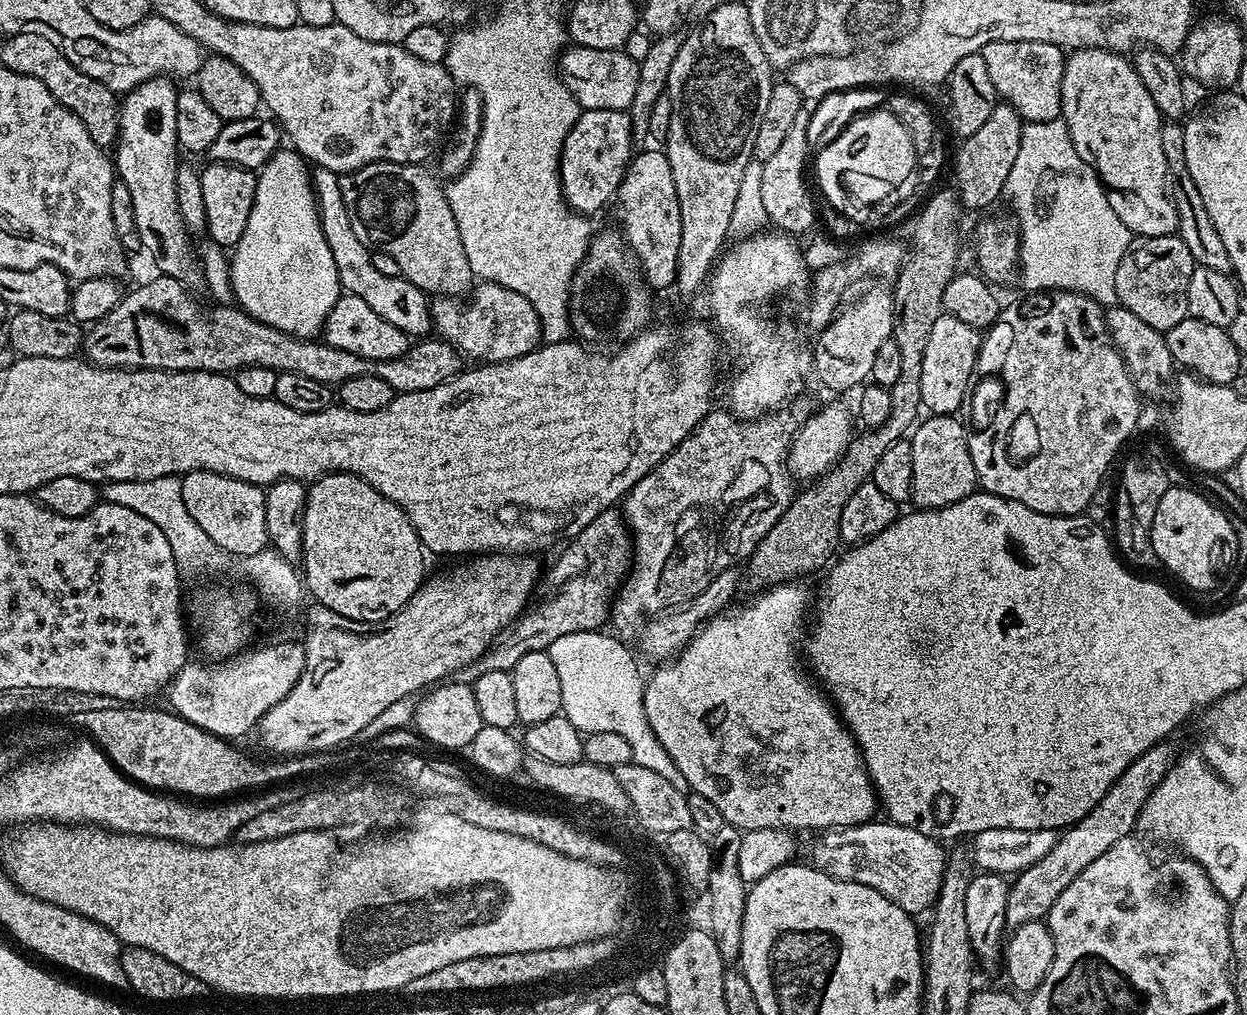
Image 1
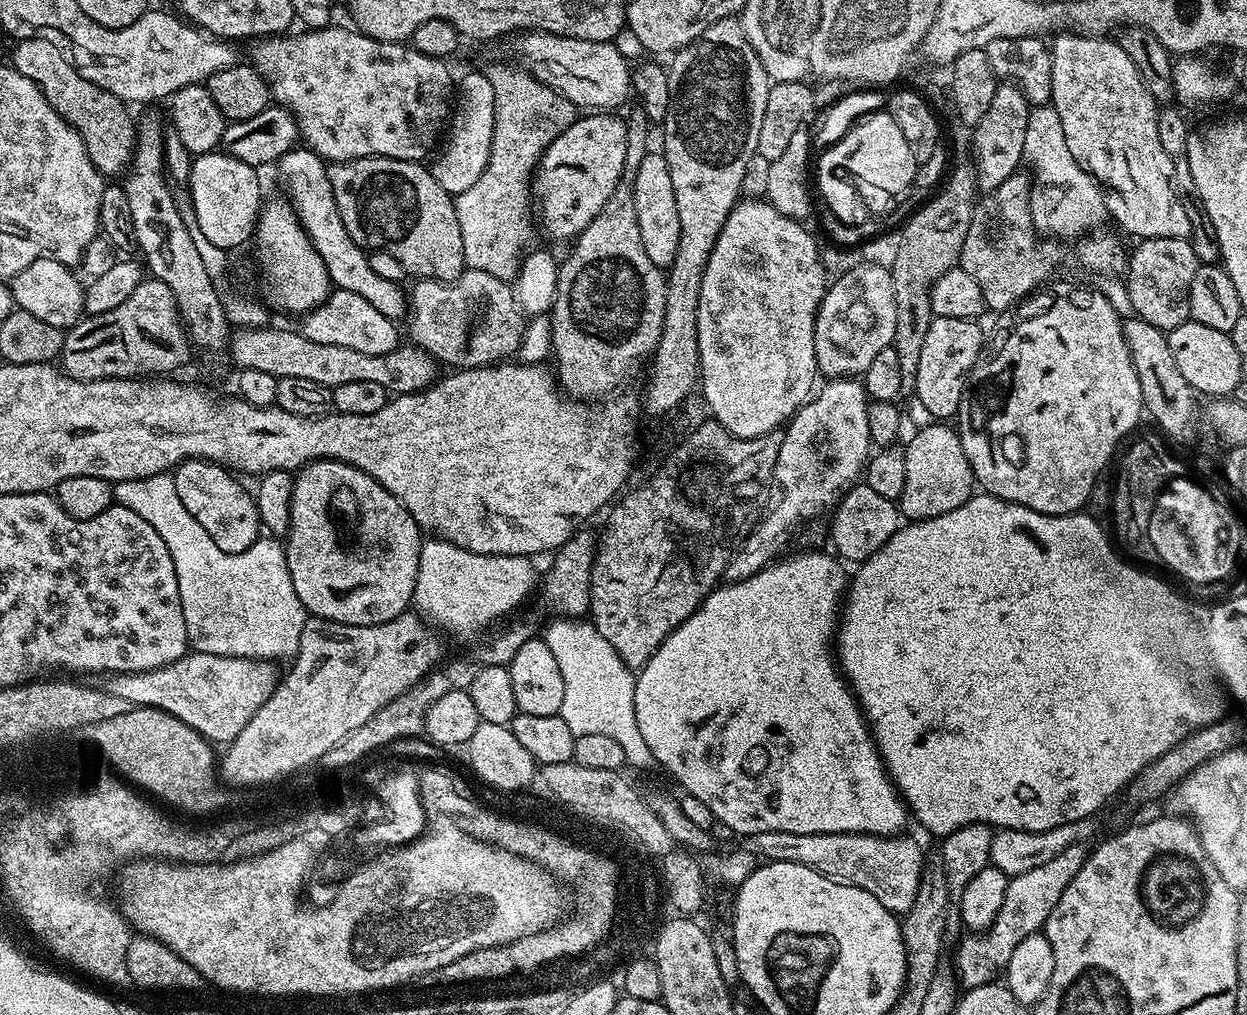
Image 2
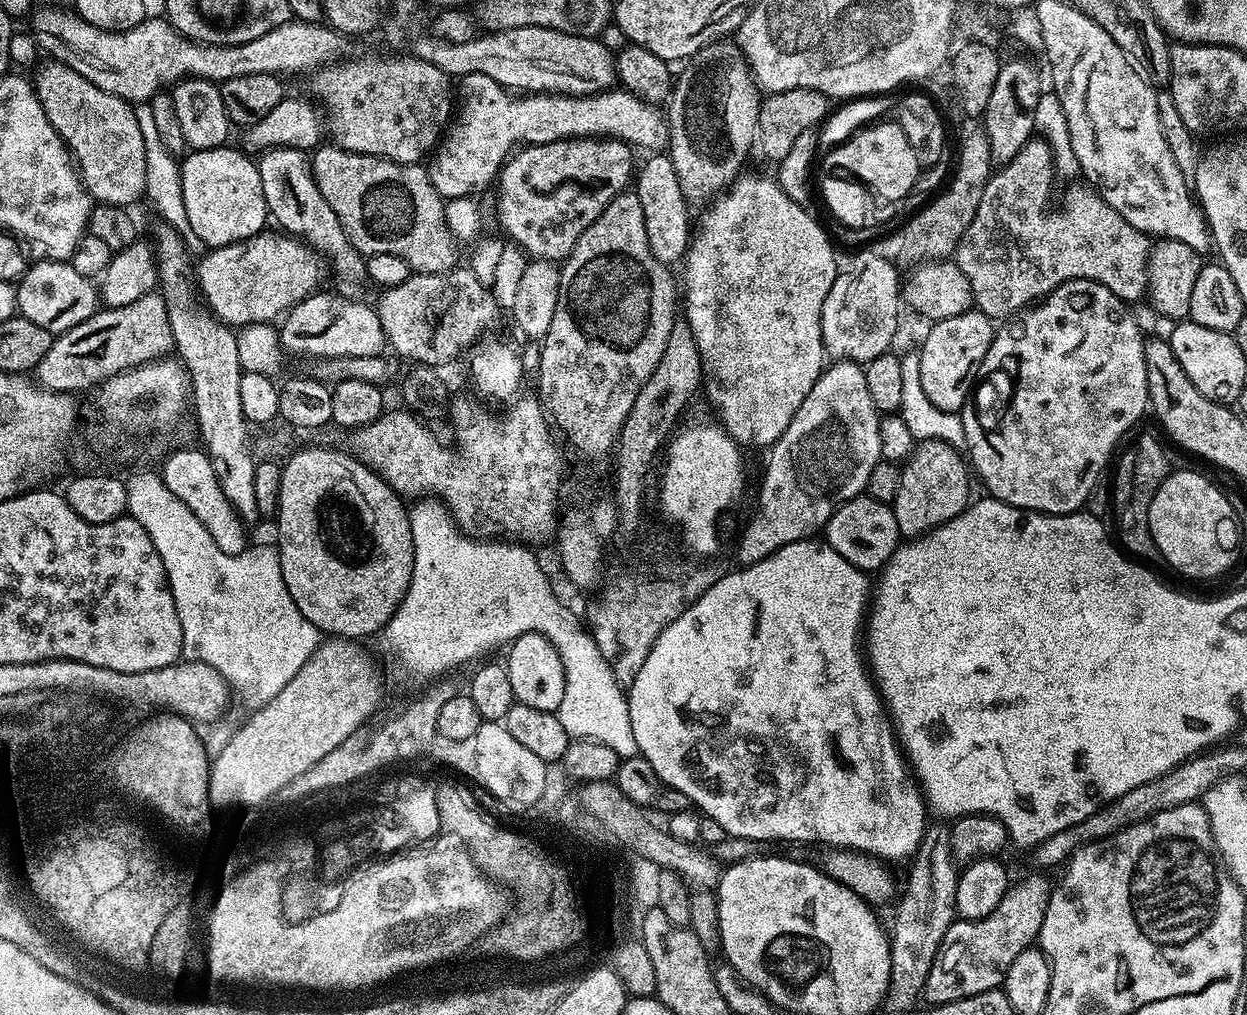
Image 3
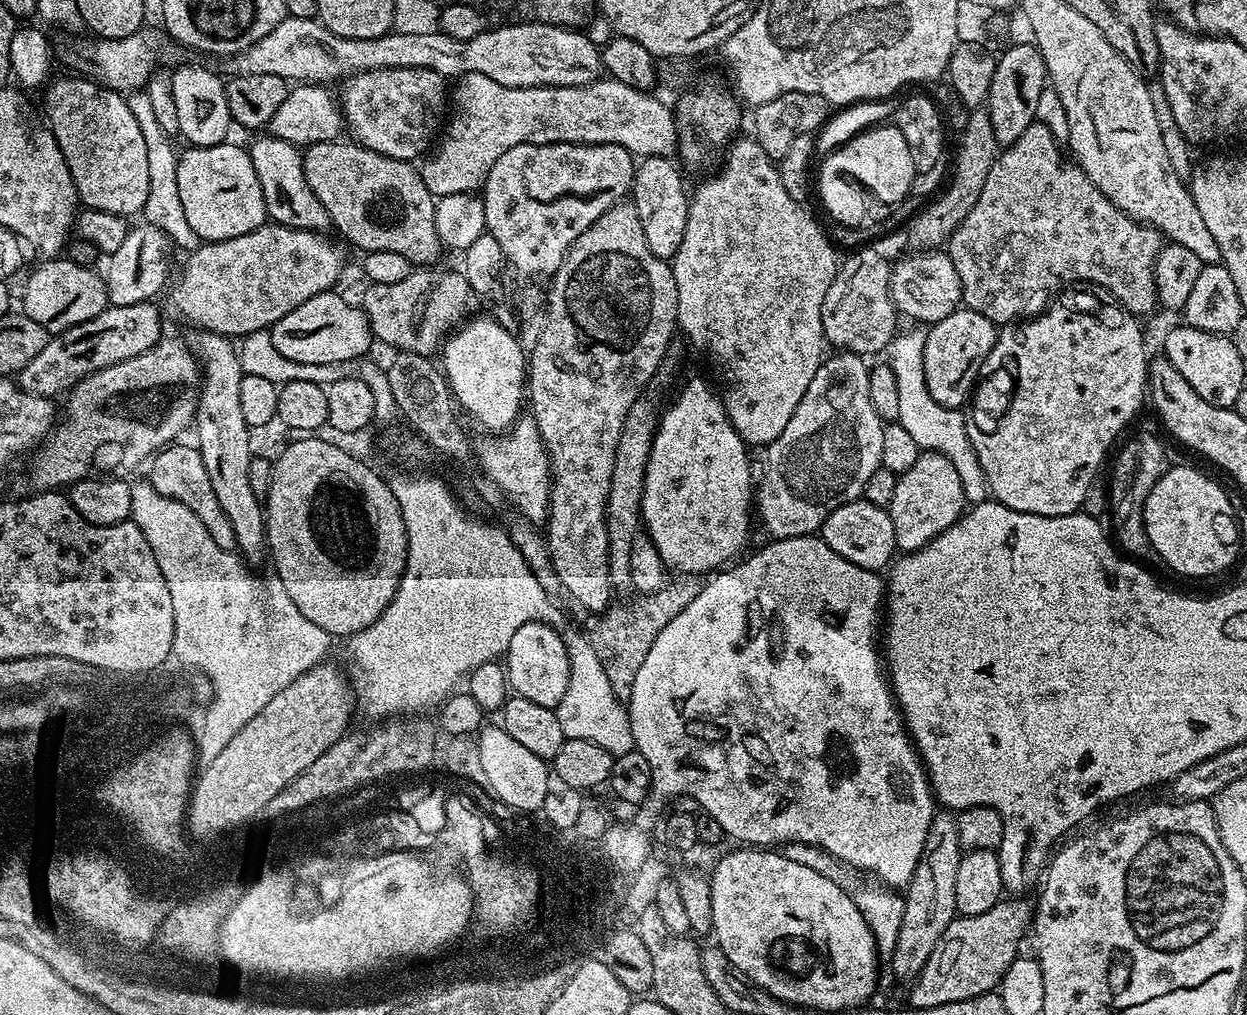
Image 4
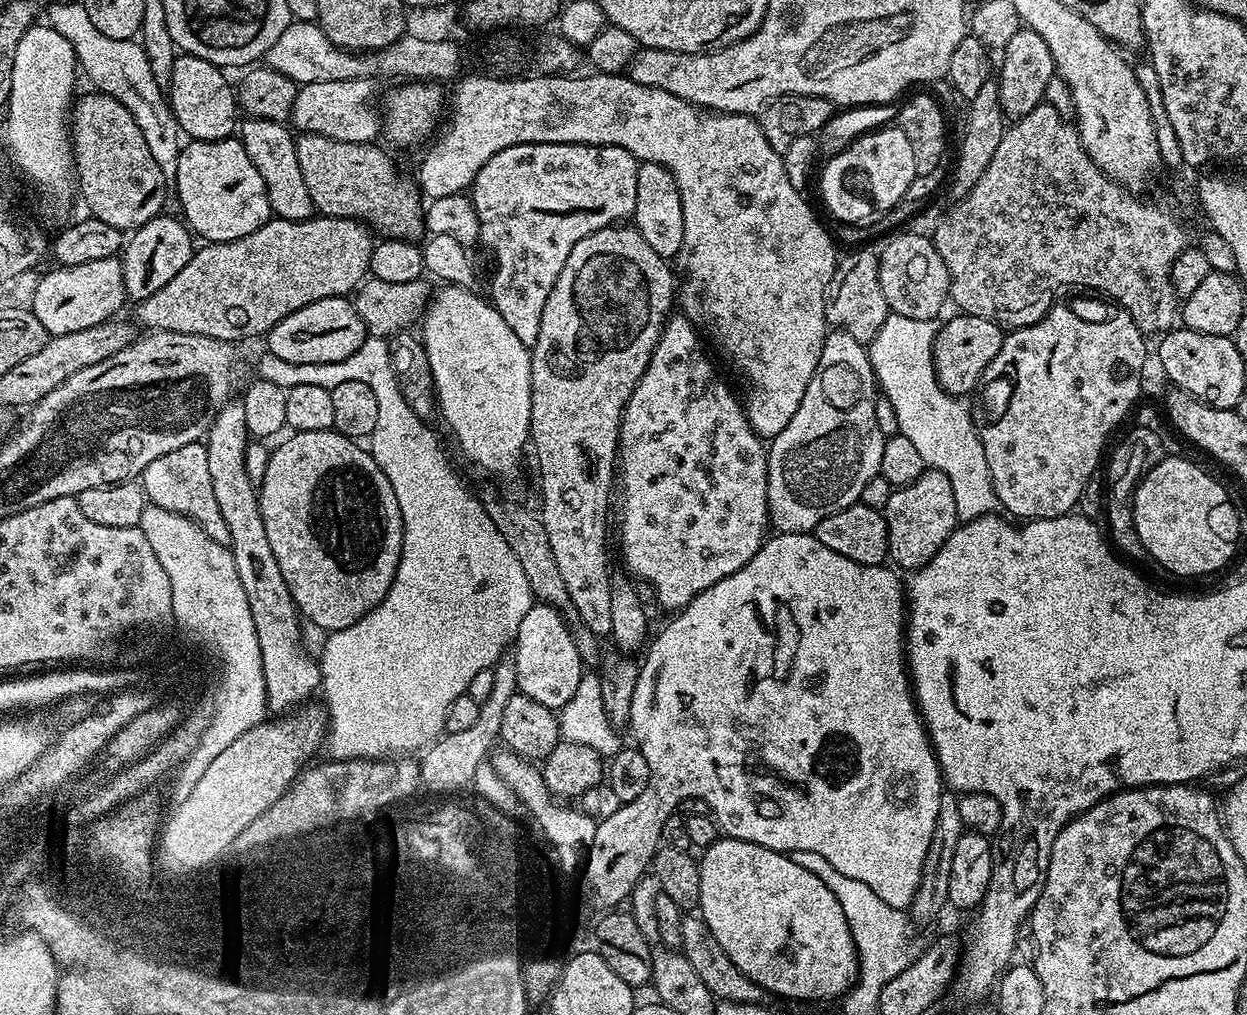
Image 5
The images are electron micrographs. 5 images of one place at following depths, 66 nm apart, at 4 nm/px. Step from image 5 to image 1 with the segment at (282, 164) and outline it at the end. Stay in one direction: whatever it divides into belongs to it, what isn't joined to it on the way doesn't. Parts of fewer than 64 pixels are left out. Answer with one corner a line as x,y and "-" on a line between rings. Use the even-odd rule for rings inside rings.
316,168
314,191
320,210
322,230
326,234
330,254
334,254
334,266
338,266
341,289
345,293
362,298
366,306
371,306
380,317
386,318
386,322
398,326
398,330
405,332
409,338
427,337
433,331
428,293
414,286
401,275
382,274
375,268
369,245
360,240
358,234
354,234
354,226
350,226
341,177
325,168

